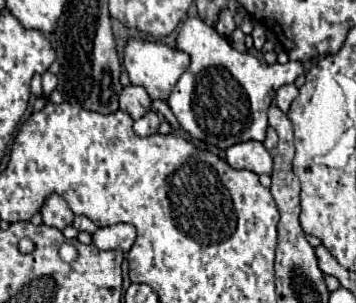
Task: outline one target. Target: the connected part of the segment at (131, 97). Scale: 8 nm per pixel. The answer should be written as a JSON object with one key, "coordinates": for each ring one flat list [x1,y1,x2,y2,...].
{"coordinates":[[129,84,123,88,121,96,119,96,119,108,129,112,133,120,141,118,149,108,151,108,151,98,145,92,145,88]]}

